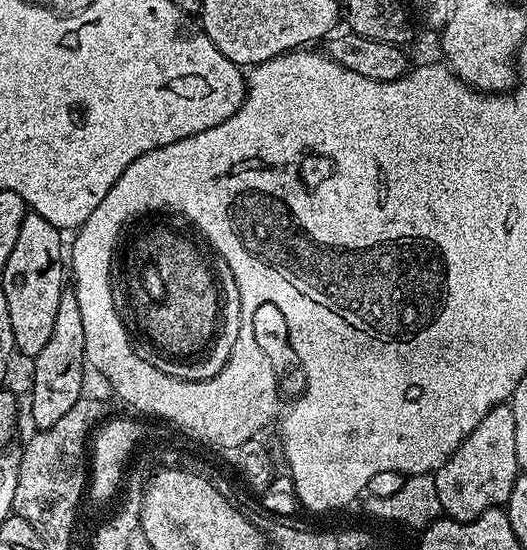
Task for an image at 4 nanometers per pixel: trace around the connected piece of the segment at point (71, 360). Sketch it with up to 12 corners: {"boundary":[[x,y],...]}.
{"boundary":[[64,287],[49,341],[32,364],[34,427],[83,395],[84,326]]}

